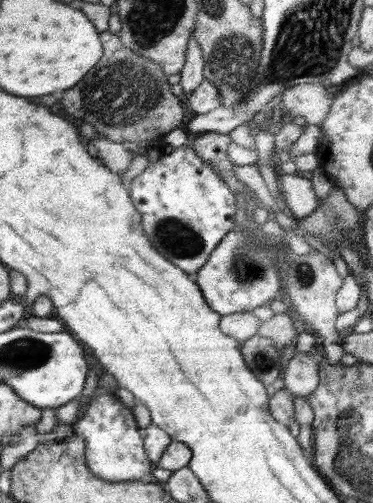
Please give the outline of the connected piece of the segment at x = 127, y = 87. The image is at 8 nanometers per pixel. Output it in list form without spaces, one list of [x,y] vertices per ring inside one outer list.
[[[106,30],[99,38],[103,55],[76,87],[62,95],[60,103],[64,111],[78,117],[72,117],[75,122],[90,124],[98,135],[112,142],[141,146],[150,151],[153,146],[157,149],[157,144],[160,148],[164,135],[183,127],[190,116],[183,97],[172,93],[168,75],[160,65],[124,47],[117,32]]]

